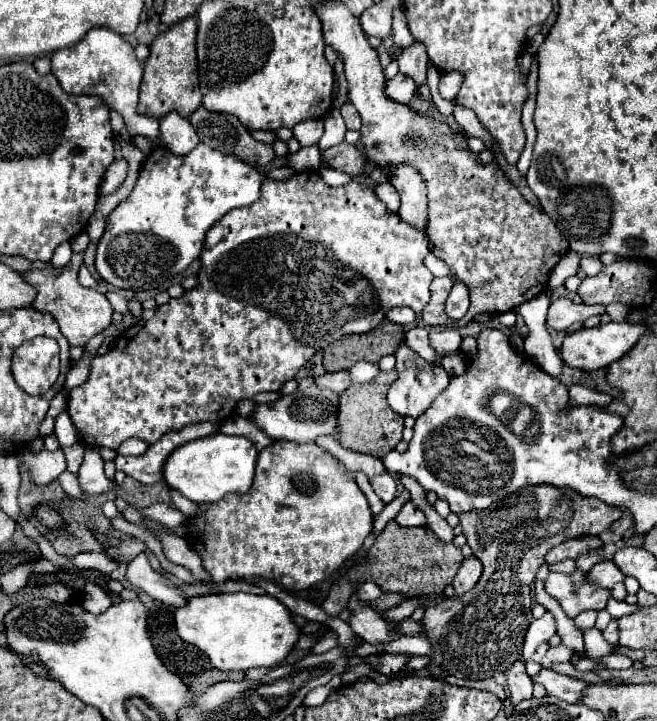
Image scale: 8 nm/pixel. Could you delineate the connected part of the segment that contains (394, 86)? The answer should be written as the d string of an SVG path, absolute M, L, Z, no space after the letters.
M398 73L396 77L392 77L392 79L386 79L386 85L384 85L386 89L384 89L384 93L388 95L388 99L392 99L392 101L396 101L396 103L408 103L412 97L414 97L414 93L416 93L416 83L410 79L410 77L406 77L406 75L402 75L402 73Z

